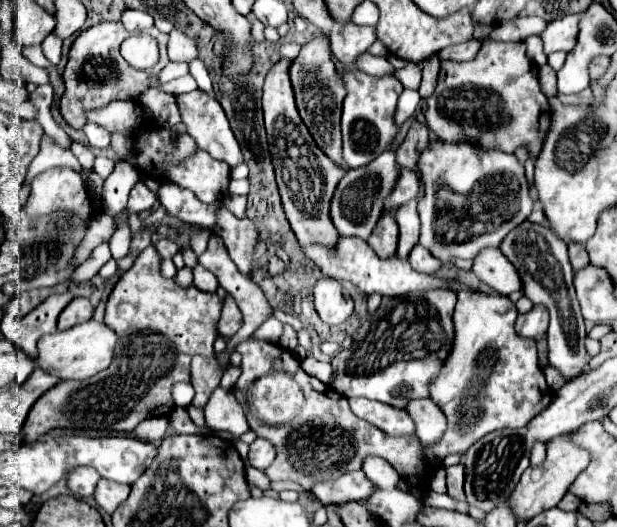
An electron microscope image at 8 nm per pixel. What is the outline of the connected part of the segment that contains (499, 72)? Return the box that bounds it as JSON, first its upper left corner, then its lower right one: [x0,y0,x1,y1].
[425,40,551,154]

